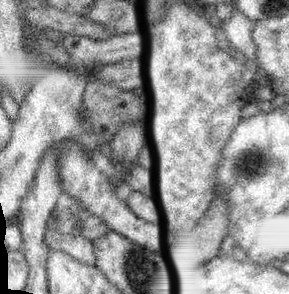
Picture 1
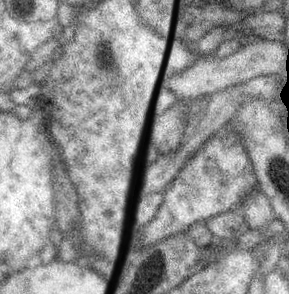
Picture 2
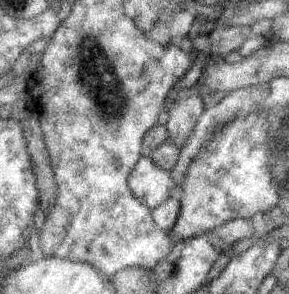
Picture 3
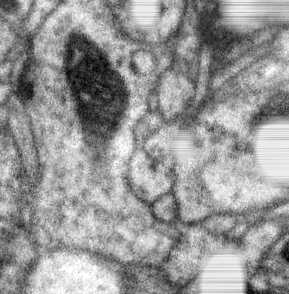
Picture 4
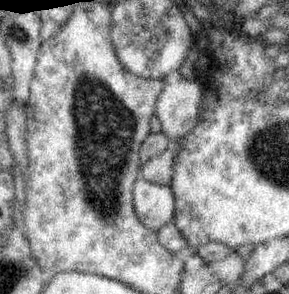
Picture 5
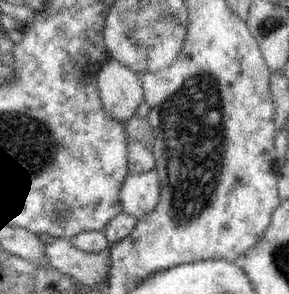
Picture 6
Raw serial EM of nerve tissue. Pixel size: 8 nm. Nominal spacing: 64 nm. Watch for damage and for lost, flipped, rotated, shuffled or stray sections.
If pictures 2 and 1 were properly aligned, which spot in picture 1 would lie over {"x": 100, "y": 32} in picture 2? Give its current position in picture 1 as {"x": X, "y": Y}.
{"x": 191, "y": 25}

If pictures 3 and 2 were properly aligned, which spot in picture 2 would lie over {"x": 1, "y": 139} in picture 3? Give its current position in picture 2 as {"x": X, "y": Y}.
{"x": 8, "y": 141}

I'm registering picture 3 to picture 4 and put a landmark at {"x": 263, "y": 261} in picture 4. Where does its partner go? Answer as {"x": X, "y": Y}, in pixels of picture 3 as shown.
{"x": 266, "y": 272}

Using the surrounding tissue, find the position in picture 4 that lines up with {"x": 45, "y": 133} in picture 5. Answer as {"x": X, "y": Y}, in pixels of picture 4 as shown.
{"x": 42, "y": 108}

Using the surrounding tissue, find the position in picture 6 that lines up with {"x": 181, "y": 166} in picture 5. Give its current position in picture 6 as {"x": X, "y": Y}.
{"x": 114, "y": 156}

